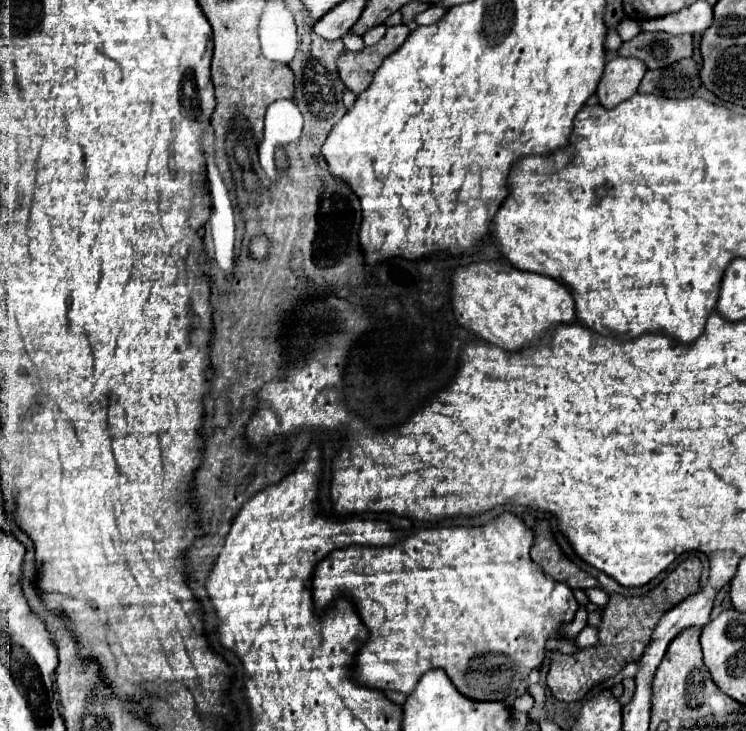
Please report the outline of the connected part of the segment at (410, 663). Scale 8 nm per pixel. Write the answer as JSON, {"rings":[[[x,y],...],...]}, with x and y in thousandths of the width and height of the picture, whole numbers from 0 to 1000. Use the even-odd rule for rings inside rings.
{"rings":[[[676,700],[651,720],[638,720],[638,722],[625,722],[625,720],[571,722],[571,725],[563,725],[563,728],[547,733],[544,739],[539,739],[528,747],[466,747],[464,752],[461,750],[448,752],[437,766],[432,766],[424,774],[424,782],[421,782],[421,824],[424,824],[424,832],[432,834],[450,815],[466,815],[469,821],[475,821],[475,829],[477,829],[480,840],[485,843],[485,851],[496,862],[493,878],[477,895],[475,927],[477,927],[480,936],[493,938],[493,941],[507,941],[507,944],[534,944],[534,947],[542,947],[542,949],[552,949],[568,919],[574,919],[579,914],[592,914],[609,930],[609,938],[622,952],[638,955],[638,958],[676,958],[678,952],[692,947],[692,941],[697,938],[702,925],[708,925],[713,917],[727,911],[729,897],[732,897],[732,878],[737,873],[753,873],[753,867],[751,867],[753,854],[767,851],[769,840],[775,834],[775,824],[767,813],[767,804],[756,796],[745,796],[740,788],[729,785],[724,774],[718,774],[713,769],[713,763],[710,763],[713,744],[716,744],[713,722],[708,722],[697,706],[692,706],[686,700]]]}

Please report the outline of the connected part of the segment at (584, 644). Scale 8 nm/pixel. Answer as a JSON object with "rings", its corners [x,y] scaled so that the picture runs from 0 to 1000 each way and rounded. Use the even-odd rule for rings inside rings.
{"rings":[[[787,855],[771,873],[776,886],[788,886],[802,880],[802,862],[799,858]]]}

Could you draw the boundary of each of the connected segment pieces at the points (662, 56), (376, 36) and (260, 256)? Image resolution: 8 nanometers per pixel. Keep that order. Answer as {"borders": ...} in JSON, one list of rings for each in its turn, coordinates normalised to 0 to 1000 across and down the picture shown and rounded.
{"borders":[[[[858,44],[828,68],[831,77],[855,79],[869,96],[893,93],[906,82],[928,77],[928,49],[895,49],[893,44]]],[[[515,33],[499,38],[499,41],[493,41],[493,44],[488,47],[488,60],[491,60],[491,63],[501,63],[515,47],[517,47],[517,36],[515,36]]],[[[346,323],[338,328],[335,334],[335,345],[343,356],[354,356],[357,353],[357,345],[359,345],[359,331],[354,328],[354,323]]]]}

